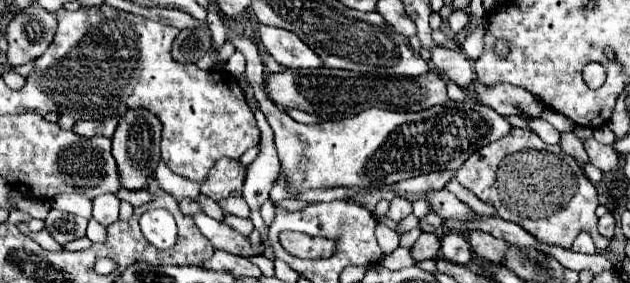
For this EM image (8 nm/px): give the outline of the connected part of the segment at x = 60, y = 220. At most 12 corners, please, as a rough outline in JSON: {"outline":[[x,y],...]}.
{"outline":[[52,209],[46,229],[60,245],[86,237],[88,219]]}

